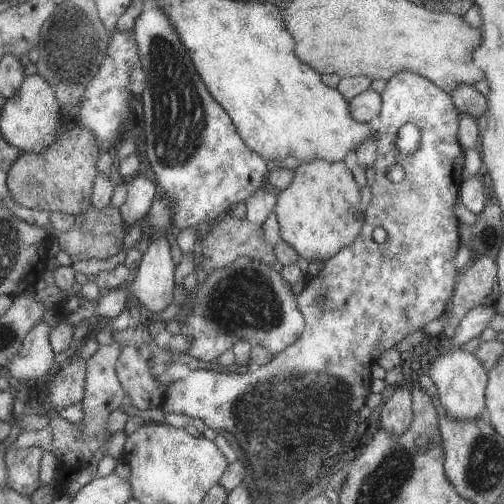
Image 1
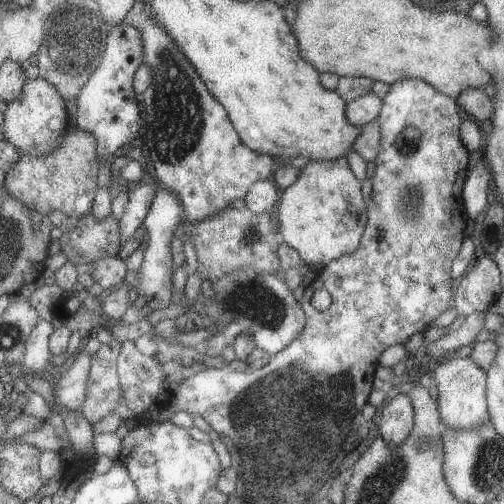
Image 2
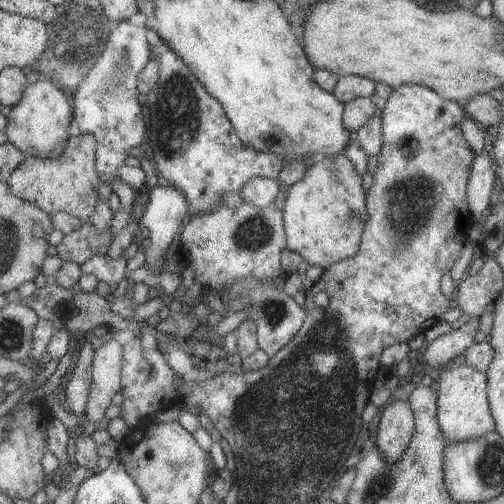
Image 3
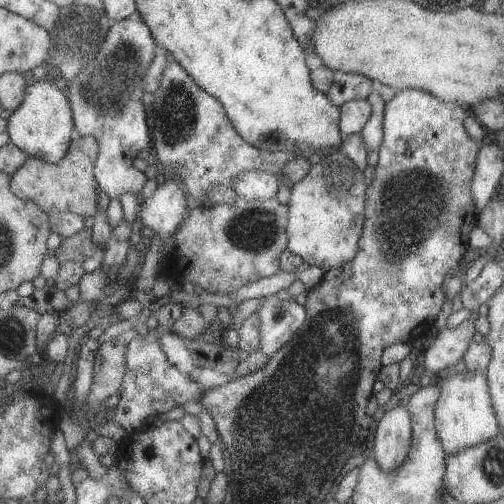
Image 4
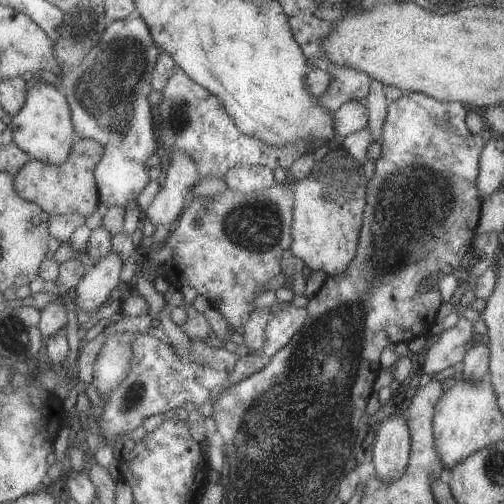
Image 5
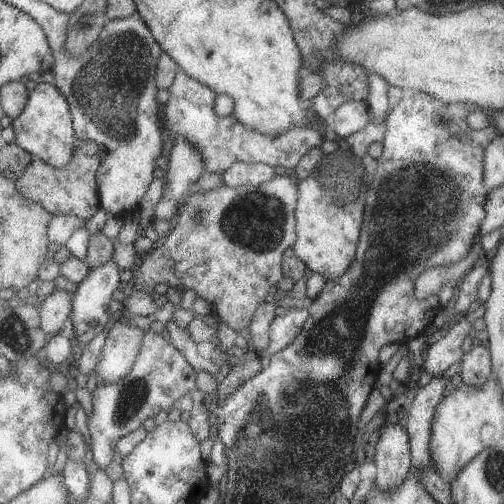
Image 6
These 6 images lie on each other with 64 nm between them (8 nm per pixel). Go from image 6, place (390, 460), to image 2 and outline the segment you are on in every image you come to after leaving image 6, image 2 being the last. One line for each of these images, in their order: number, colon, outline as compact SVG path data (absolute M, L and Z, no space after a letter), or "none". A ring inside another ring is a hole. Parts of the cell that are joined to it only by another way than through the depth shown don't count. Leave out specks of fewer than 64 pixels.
2: M395 394L381 406L379 414L379 436L385 438L389 444L397 444L407 436L413 426L413 408L407 394Z
3: M389 402L379 416L379 424L377 424L377 448L383 452L383 456L393 462L397 460L413 434L413 412L409 402Z
4: M391 408L377 422L371 456L383 472L391 472L403 464L411 446L413 420L407 408Z
5: M393 414L381 420L375 432L371 452L375 476L383 482L397 480L409 462L409 452L411 452L411 434L407 428L407 418L403 414Z

